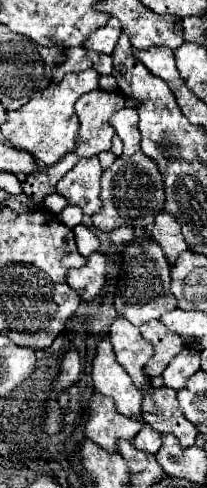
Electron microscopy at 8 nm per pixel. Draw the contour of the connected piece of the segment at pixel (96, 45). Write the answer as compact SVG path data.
M110 18L108 24L104 28L100 28L98 32L94 32L90 38L88 38L88 44L84 44L84 48L90 48L90 50L96 50L96 52L106 52L106 54L112 54L116 42L118 42L118 36L122 32L122 26L120 26L120 20L116 18Z

